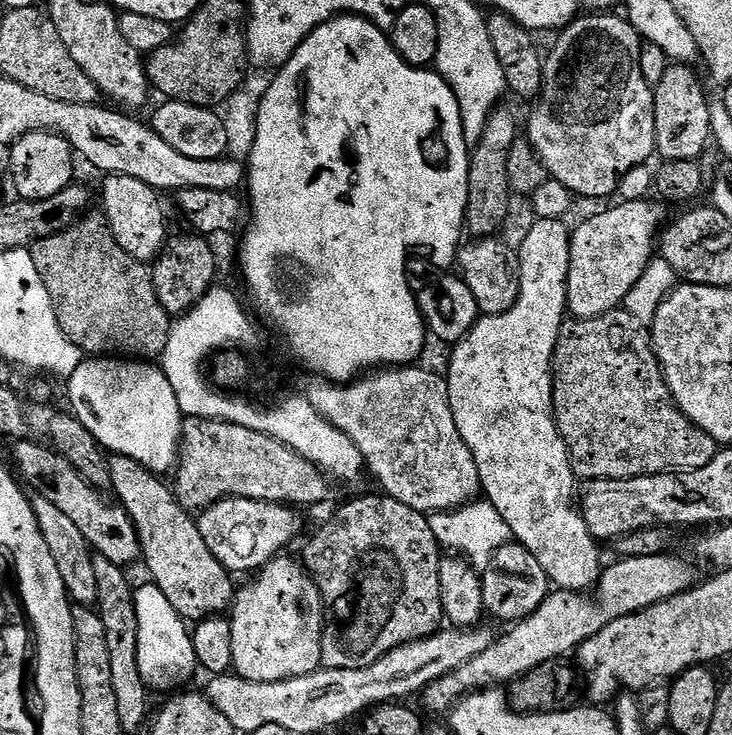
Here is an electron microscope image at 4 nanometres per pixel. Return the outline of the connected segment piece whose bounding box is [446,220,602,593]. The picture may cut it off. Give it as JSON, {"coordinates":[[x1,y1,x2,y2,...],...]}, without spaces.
{"coordinates":[[536,220,533,225,533,228,525,234,524,241,518,244,520,257,518,298,506,314,481,315,475,326,464,335,464,339,459,340,451,349,452,357,448,360,448,372,446,371,448,397,450,398,450,410,454,414,454,422,458,426,458,434,462,434,466,446,470,446,470,454,474,454,474,462,478,466,478,478,483,495,488,503,494,506,494,510,498,510,498,514,502,514,506,526,510,526,515,543,526,546,526,550,530,550,530,554,534,554,534,558,538,558,542,570,546,570,549,581,557,589,565,592,583,593,585,590,595,589,596,581,600,579,602,563,600,564,600,552,596,549,599,548,598,541,590,534,590,530,580,514,577,501,574,499,578,481,572,472,572,459,568,456,568,447,556,425,556,413,552,411,552,355,560,337,560,327,566,322,566,313,568,312,568,270,570,268,572,237,569,225,564,220]]}

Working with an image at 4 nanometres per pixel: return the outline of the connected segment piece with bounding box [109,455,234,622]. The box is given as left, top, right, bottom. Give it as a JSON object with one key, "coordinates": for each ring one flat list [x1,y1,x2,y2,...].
{"coordinates":[[113,455,109,464,113,495,116,494,117,503,126,509,135,524,142,560,146,562,151,581,159,586,170,606,187,621,199,622,209,616,224,616,232,607,234,576,210,553,209,546,202,540,197,519,178,503,173,489,167,487,159,475,138,461]]}

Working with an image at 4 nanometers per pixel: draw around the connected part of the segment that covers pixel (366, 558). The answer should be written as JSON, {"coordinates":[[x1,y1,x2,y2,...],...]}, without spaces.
{"coordinates":[[379,494,380,496,360,496,349,504,344,504,320,529,316,537,304,548,302,563,307,569,309,576,318,586,320,598,324,601,324,633,322,634,322,658,321,665,326,668,338,670,354,670,362,666,370,666,378,662,390,650,394,650,403,644,409,644,415,640,425,640,427,636,433,636,441,631,444,611,442,610,442,598,440,597,440,561,442,549,439,542,434,538,434,530,430,526,428,516,423,512,414,510,402,502,395,500,393,496]]}

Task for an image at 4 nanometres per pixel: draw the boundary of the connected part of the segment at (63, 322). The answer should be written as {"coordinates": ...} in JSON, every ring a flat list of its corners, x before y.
{"coordinates":[[92,215,57,236,37,240,30,248,34,266,50,290,60,329,89,357,155,361,164,355,173,321,158,302,151,271,118,246,103,215]]}

